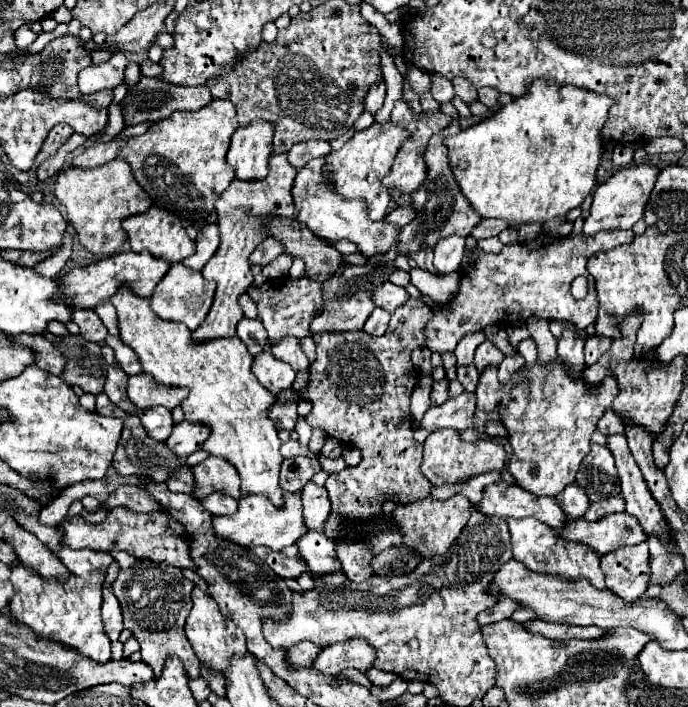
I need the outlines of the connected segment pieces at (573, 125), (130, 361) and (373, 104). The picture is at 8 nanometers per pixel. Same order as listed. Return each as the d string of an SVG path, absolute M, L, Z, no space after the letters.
M534 79L522 97L500 107L484 121L444 139L452 173L474 211L484 219L494 217L504 219L510 225L518 225L566 215L570 209L580 207L596 187L596 171L604 159L600 131L606 123L610 107L612 99L606 95L558 85L552 79Z
M108 335L108 337L106 337L106 345L114 349L116 363L120 365L120 369L122 369L124 373L134 375L134 373L140 373L140 371L142 371L136 353L134 353L126 343L122 343L120 337L112 337L112 335Z
M384 81L372 83L370 89L368 89L368 95L366 95L366 103L364 103L366 105L366 111L376 113L382 107L384 97L386 97L386 85L384 85Z

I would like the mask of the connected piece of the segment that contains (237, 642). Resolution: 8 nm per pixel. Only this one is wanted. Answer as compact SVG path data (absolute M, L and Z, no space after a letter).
M194 587L192 603L194 603L194 607L190 609L190 615L186 619L186 637L188 637L196 657L202 663L206 663L210 669L222 673L228 667L232 655L244 655L246 653L244 633L232 623L232 619L228 619L220 613L214 599L208 593L200 591L200 587Z

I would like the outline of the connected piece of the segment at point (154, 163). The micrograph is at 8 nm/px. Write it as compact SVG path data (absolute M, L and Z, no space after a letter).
M214 99L200 111L176 111L168 119L158 121L150 131L124 145L120 159L130 163L136 181L156 205L184 221L206 221L214 213L216 199L234 179L234 171L226 163L226 151L236 127L234 105Z

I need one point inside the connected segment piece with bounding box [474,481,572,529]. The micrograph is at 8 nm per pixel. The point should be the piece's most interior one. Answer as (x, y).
(507, 501)

